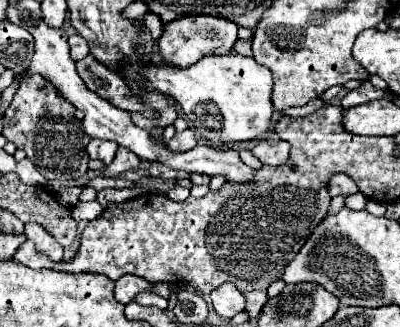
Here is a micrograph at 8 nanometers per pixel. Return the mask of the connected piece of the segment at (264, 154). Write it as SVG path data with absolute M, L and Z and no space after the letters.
M265 138L261 140L251 152L263 162L263 164L271 164L271 166L281 166L287 162L289 158L289 142L281 140L281 138Z

